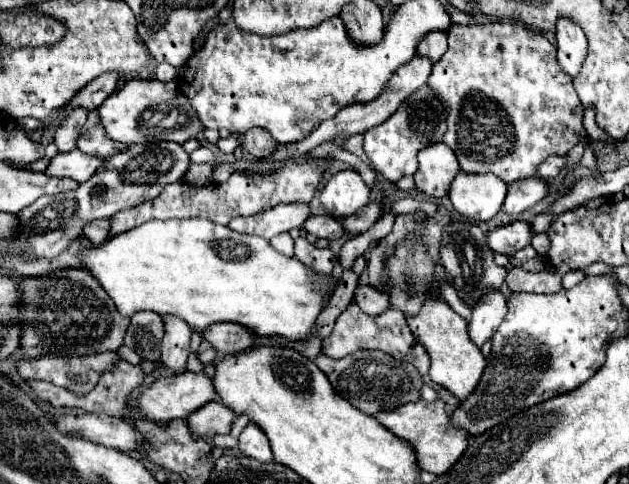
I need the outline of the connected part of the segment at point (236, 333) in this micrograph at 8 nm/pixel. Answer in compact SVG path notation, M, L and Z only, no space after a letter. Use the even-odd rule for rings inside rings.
M237 323L211 325L203 331L203 337L209 343L213 343L213 347L223 355L247 351L249 347L253 347L253 341L257 339L255 333L251 333L247 327L237 325Z

